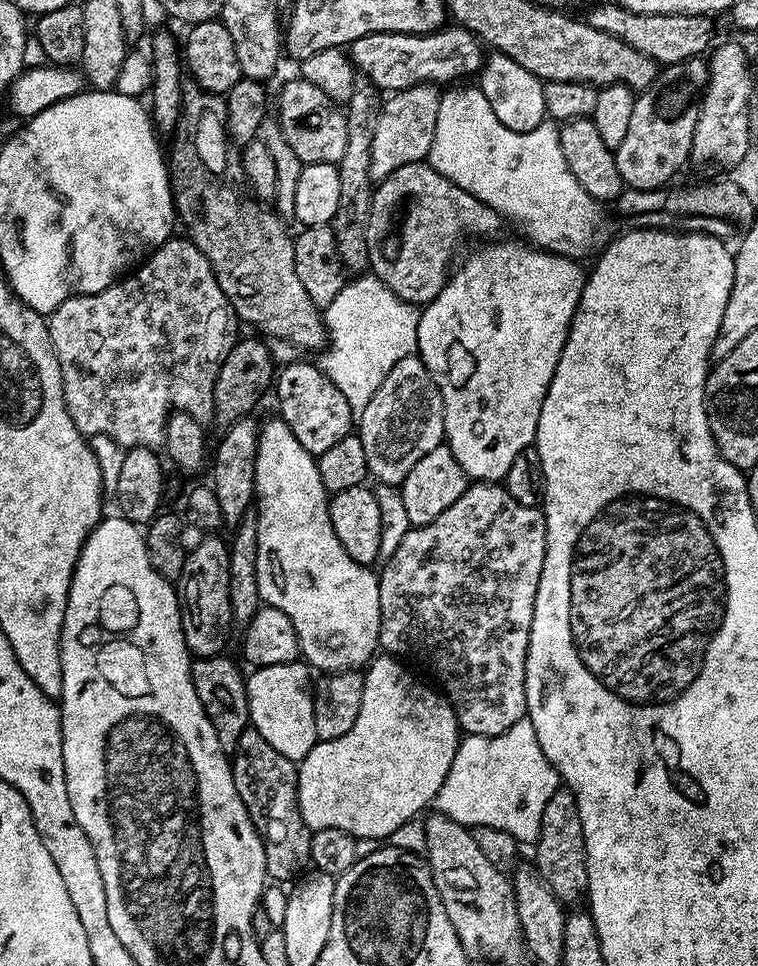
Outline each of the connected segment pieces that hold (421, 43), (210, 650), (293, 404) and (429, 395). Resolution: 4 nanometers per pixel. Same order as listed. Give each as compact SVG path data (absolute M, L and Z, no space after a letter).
M445 26L437 32L402 34L401 32L371 32L350 46L352 67L374 82L381 93L401 92L415 84L444 86L447 80L479 73L482 67L481 41L475 34L459 26Z
M220 534L201 535L196 545L187 549L188 557L182 562L178 581L182 634L193 657L219 656L225 651L232 636L234 621L230 606L230 554L229 545Z
M293 362L285 364L279 369L274 380L274 393L276 400L280 403L279 419L294 430L294 438L306 446L306 450L313 456L319 458L323 452L330 450L338 438L349 435L354 428L354 417L350 410L350 402L330 382L330 378L324 373L324 369L312 364L300 364Z
M419 355L402 358L402 362L397 362L394 370L382 378L382 386L374 390L374 398L370 398L366 410L358 417L358 435L362 446L366 446L369 473L377 476L379 483L393 486L404 483L418 458L426 458L430 450L441 447L444 440L442 394Z

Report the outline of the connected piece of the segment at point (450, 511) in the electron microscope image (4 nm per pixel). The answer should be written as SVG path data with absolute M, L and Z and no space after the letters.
M472 482L468 489L434 522L421 524L409 528L406 538L402 538L402 546L394 550L394 558L382 565L378 572L380 581L380 642L379 647L385 653L397 658L407 658L409 661L421 660L430 671L436 675L435 683L442 689L443 695L448 697L456 720L461 729L469 736L497 736L514 722L525 719L526 706L526 664L528 647L530 646L530 630L534 622L534 602L538 594L538 582L542 578L542 562L546 558L546 518L539 507L522 506L500 482Z

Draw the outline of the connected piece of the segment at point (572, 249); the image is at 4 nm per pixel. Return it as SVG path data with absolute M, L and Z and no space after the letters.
M479 86L456 88L452 96L441 95L440 104L432 148L426 159L434 170L438 170L438 174L450 178L450 182L474 194L474 198L486 202L486 206L499 212L501 217L508 219L509 216L524 224L528 231L527 239L549 252L573 258L595 257L608 247L610 236L604 233L608 216L600 209L603 208L601 201L590 198L590 194L578 186L578 178L570 174L570 166L566 166L566 154L562 154L560 129L555 123L542 123L529 132L510 130L498 122L494 110L490 110L490 102L486 102L486 94L482 94Z

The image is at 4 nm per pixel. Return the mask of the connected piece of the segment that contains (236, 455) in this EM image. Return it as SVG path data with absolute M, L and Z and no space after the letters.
M251 415L242 417L241 420L235 420L228 428L223 429L220 441L215 441L214 451L210 456L210 468L212 464L212 479L210 485L218 498L219 509L222 512L224 524L235 526L244 521L244 517L249 515L256 499L256 455L258 454L258 438L260 437L260 424L252 421Z

